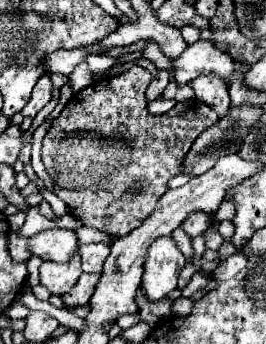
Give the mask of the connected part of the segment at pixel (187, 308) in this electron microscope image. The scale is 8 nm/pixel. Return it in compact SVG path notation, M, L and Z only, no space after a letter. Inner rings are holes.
M182 297L182 298L176 299L173 302L172 313L178 317L186 316L192 311L194 304L195 302L191 298Z

